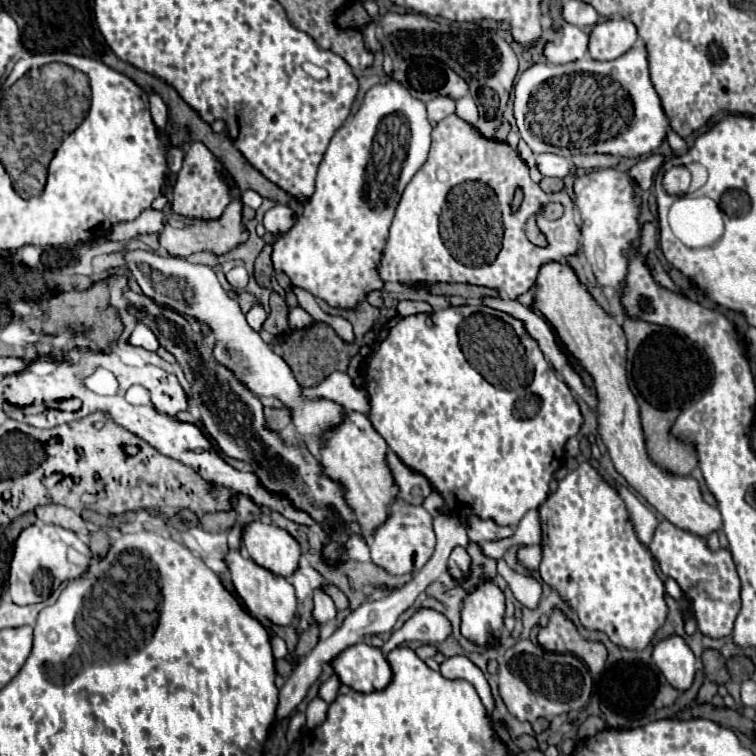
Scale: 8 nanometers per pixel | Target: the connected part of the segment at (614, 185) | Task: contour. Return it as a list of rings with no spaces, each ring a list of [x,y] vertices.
[[[597,169],[589,175],[583,175],[583,177],[577,177],[575,179],[575,203],[577,203],[577,209],[581,213],[581,247],[583,247],[583,253],[591,265],[591,271],[597,279],[597,283],[601,287],[621,287],[625,277],[627,277],[627,257],[625,257],[625,251],[629,251],[637,237],[639,237],[639,221],[637,221],[637,215],[639,215],[639,197],[635,193],[635,187],[633,187],[633,181],[627,173],[623,171],[617,171],[617,169]]]

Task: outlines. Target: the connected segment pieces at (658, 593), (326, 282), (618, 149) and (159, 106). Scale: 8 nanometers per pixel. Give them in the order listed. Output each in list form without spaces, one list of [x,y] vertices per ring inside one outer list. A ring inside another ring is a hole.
[[[583,461],[575,471],[567,473],[555,493],[539,507],[543,523],[543,561],[541,579],[559,593],[559,597],[577,613],[581,625],[589,631],[605,633],[615,645],[631,651],[645,649],[667,619],[665,587],[655,573],[649,549],[637,539],[627,509],[619,493],[603,481],[603,477]]]
[[[397,81],[371,87],[353,119],[335,131],[317,171],[315,193],[309,197],[307,205],[303,205],[303,213],[291,231],[277,237],[273,245],[275,271],[287,273],[293,285],[311,291],[317,299],[333,307],[355,307],[371,289],[381,289],[383,281],[377,275],[377,263],[387,231],[405,185],[427,161],[429,143],[431,125],[423,101],[413,99]]]
[[[641,39],[629,53],[613,61],[595,61],[591,57],[583,57],[567,65],[537,63],[529,67],[515,83],[515,119],[521,137],[537,155],[557,153],[563,157],[573,157],[577,153],[605,153],[625,159],[639,159],[659,149],[671,131],[661,99],[649,77],[647,49],[645,41]]]
[[[157,93],[149,95],[149,103],[151,103],[151,115],[153,115],[155,125],[159,129],[165,129],[165,123],[167,123],[167,105],[163,103],[163,99]]]

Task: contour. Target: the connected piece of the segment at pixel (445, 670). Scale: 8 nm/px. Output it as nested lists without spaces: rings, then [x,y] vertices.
[[[455,655],[455,657],[445,659],[445,661],[441,663],[441,675],[443,675],[445,679],[451,679],[451,681],[455,681],[455,679],[465,679],[465,681],[469,681],[469,683],[477,689],[477,693],[479,693],[479,697],[481,697],[481,701],[483,701],[483,705],[485,705],[485,709],[487,709],[487,715],[489,715],[489,717],[493,715],[493,711],[495,711],[495,699],[493,699],[493,695],[491,695],[489,683],[487,683],[483,671],[481,671],[477,665],[473,665],[467,657]]]

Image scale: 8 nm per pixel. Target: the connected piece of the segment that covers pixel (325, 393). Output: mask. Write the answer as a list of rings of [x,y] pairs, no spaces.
[[[333,371],[321,385],[313,387],[313,389],[305,389],[303,397],[309,401],[319,401],[319,399],[327,399],[333,401],[337,405],[343,405],[345,409],[351,411],[359,411],[359,413],[369,413],[369,397],[365,391],[359,391],[351,377],[347,373],[341,371]]]

